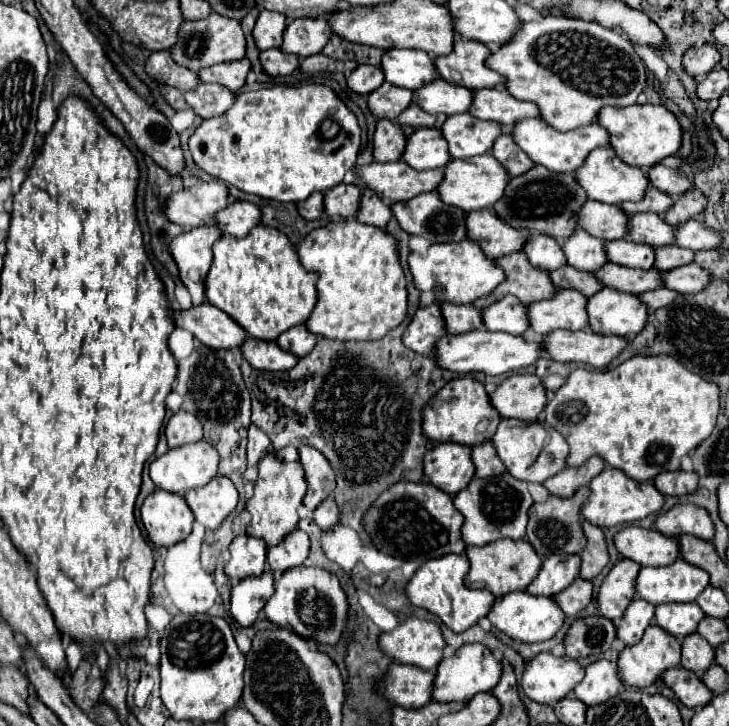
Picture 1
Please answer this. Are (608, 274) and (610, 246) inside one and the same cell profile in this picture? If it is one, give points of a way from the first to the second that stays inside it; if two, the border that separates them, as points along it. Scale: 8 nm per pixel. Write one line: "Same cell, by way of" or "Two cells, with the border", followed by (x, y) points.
Two cells, with the border (606, 262), (609, 262), (610, 264), (624, 265), (626, 268), (637, 268), (646, 270), (653, 268)

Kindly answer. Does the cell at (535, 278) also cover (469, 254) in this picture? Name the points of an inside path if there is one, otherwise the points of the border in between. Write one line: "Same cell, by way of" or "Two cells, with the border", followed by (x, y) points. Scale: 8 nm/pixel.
Two cells, with the border (473, 304), (473, 301), (479, 300), (481, 297), (488, 297), (505, 280), (505, 272), (502, 272), (502, 269), (498, 265), (494, 264), (494, 260)

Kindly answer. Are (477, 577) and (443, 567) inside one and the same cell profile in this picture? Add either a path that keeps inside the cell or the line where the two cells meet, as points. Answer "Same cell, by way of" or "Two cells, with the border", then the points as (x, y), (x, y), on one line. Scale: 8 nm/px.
Two cells, with the border (464, 554), (467, 556), (467, 559), (469, 559), (470, 563), (469, 572), (466, 574), (464, 580), (465, 587), (474, 590), (490, 591), (496, 598)

